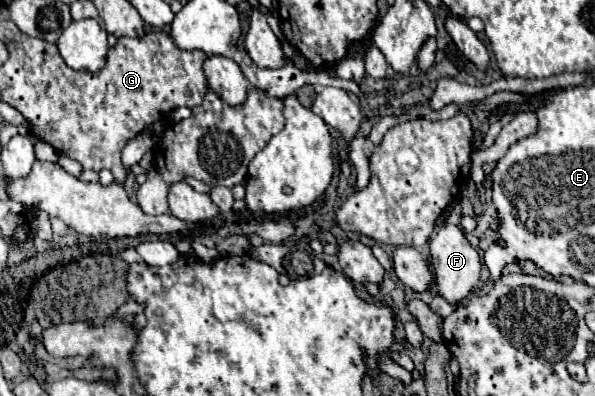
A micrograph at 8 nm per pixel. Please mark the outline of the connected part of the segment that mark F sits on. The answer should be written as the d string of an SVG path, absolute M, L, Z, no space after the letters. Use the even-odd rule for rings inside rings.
M444 224L430 240L430 258L438 278L438 294L442 294L450 304L460 302L470 294L470 290L480 282L482 262L478 250L466 240L462 228L454 224Z

